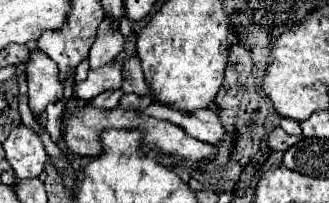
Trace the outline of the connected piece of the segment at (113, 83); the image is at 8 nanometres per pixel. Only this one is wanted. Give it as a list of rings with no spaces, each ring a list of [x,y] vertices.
[[[112,61],[96,71],[88,71],[88,77],[86,81],[78,83],[76,89],[74,89],[74,95],[80,99],[80,101],[88,101],[104,91],[110,91],[110,89],[120,89],[122,83],[124,83],[124,73],[122,73],[122,63],[120,61]]]

